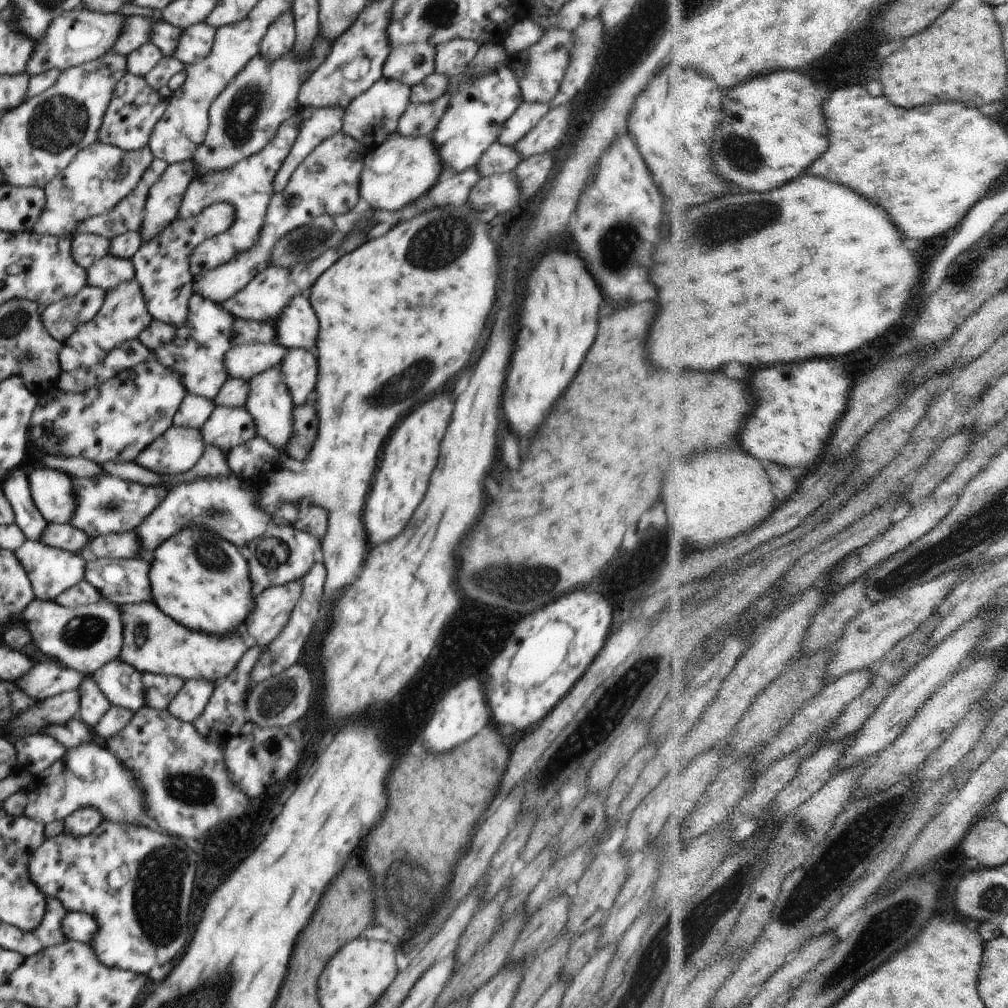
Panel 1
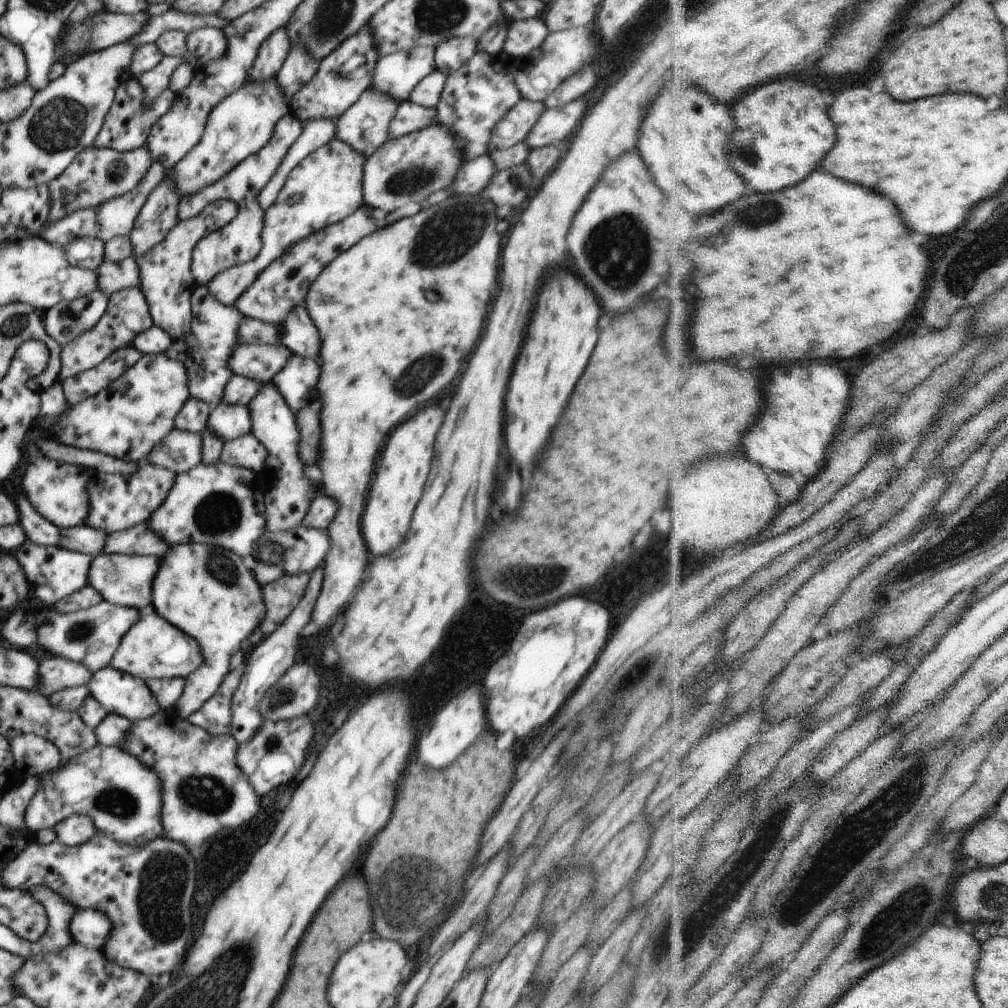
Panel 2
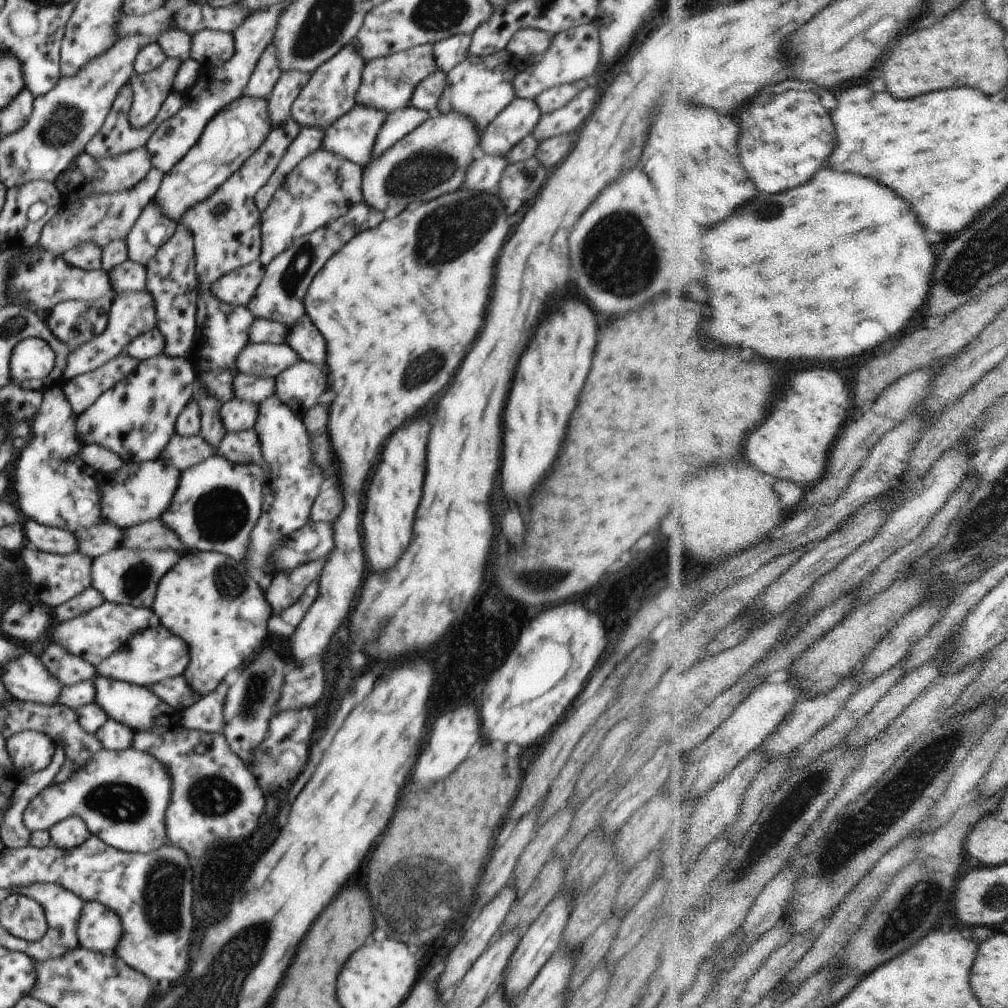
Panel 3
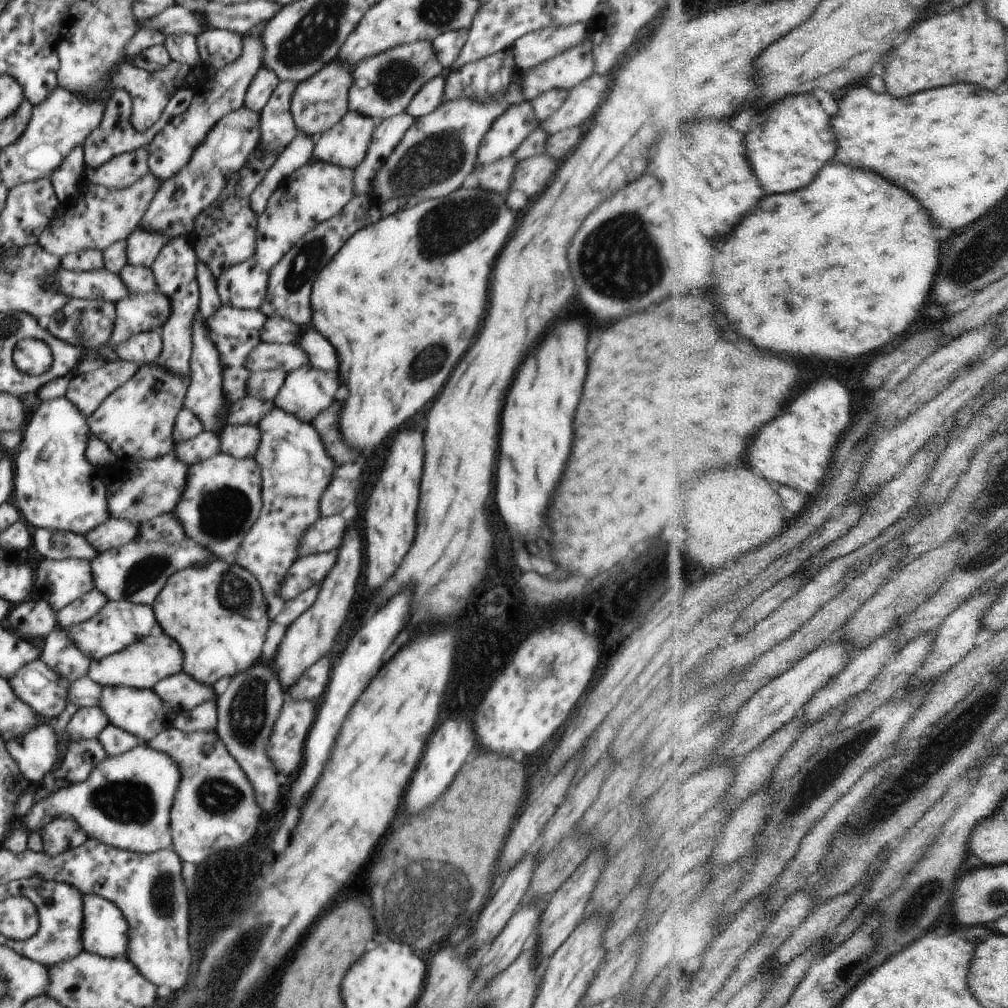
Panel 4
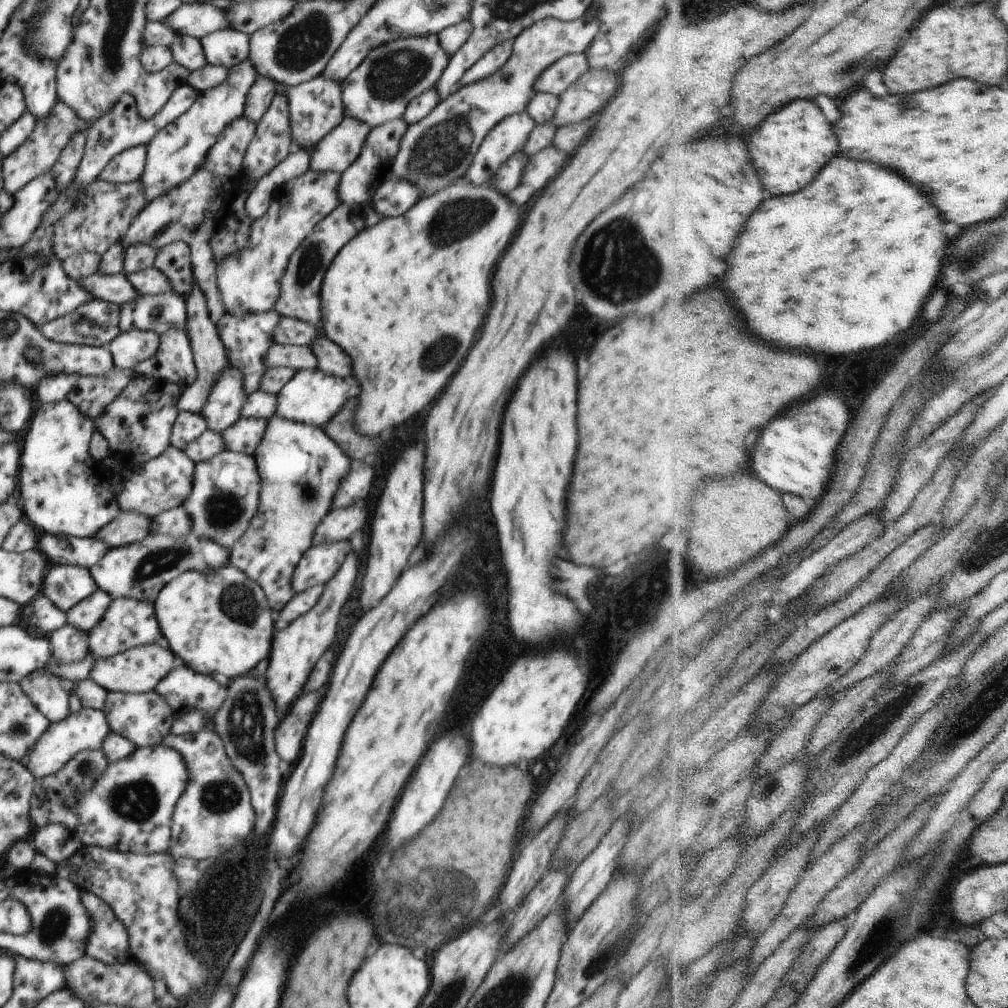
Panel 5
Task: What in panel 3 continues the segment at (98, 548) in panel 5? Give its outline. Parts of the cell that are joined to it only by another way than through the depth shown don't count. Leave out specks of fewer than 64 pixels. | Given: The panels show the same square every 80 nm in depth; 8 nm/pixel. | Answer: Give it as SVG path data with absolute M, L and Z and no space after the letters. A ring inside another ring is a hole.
M32 518L26 520L24 531L28 543L37 550L40 550L40 552L60 554L62 556L80 552L76 536L69 531L42 526L42 524L38 524Z

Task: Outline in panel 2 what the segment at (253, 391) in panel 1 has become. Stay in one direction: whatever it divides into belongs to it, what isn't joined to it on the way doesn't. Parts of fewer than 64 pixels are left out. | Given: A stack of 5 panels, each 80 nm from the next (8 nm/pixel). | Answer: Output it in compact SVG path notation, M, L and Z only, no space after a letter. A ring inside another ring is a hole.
M272 381L265 382L262 390L247 406L252 418L251 434L254 434L254 437L266 448L267 468L272 468L272 473L276 476L276 482L272 483L272 488L265 490L263 495L266 516L268 516L266 528L272 532L296 528L302 524L302 520L309 510L314 494L310 498L306 498L306 496L308 496L310 488L314 490L314 484L310 486L310 480L302 472L302 460L298 458L298 422L295 413L288 407L286 400L276 390Z

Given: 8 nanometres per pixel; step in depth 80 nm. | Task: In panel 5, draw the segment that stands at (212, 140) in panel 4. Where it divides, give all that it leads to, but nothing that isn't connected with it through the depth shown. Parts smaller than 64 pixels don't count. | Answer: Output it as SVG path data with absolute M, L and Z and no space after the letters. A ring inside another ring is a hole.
M244 116L230 122L222 130L214 146L208 150L206 160L196 168L196 172L186 182L182 182L182 186L176 186L149 202L120 238L124 250L134 244L150 244L152 248L159 250L175 241L186 243L190 248L191 259L194 261L193 278L196 278L200 290L204 292L210 318L214 320L218 320L224 314L224 304L216 286L217 263L214 252L210 248L210 238L214 234L214 223L231 207L230 201L235 195L236 184L241 178L244 152L250 140L254 138L256 130L257 124L250 122Z

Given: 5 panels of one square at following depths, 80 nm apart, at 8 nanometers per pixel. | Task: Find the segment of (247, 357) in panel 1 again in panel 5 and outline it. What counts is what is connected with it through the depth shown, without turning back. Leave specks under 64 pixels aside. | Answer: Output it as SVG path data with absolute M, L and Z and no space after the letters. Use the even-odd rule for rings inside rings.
M276 343L268 348L268 352L262 358L262 363L266 364L266 368L284 366L292 368L292 370L302 371L316 369L318 358L312 352L311 346L280 345Z

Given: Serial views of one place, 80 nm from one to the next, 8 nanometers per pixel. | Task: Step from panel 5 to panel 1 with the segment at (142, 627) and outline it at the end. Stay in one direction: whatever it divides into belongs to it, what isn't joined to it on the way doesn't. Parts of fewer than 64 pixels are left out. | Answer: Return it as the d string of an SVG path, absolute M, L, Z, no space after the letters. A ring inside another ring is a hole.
M34 599L23 610L23 623L31 634L34 646L56 658L65 667L83 675L92 675L112 659L118 659L124 640L124 623L119 606L100 599L93 605L65 607L56 601Z

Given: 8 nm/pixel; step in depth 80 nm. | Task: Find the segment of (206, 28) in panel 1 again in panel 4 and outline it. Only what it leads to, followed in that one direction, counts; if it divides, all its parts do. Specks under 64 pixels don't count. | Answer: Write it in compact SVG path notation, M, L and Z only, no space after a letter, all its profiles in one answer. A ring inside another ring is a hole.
M206 29L196 36L203 68L219 69L241 53L241 36L224 29Z

